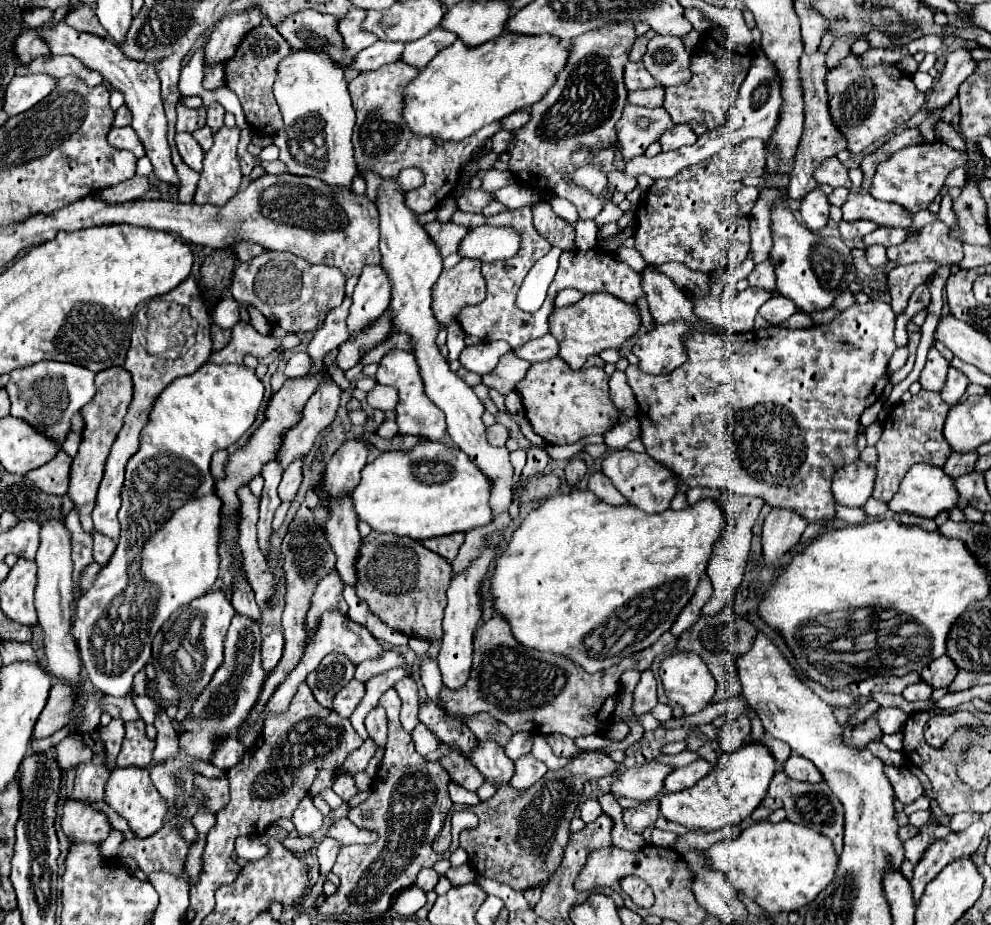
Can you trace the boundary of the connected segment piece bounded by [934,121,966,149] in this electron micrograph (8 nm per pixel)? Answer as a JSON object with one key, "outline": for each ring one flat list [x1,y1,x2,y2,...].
{"outline":[[938,121,936,127,934,127,934,133,936,133,936,139,938,139,938,141,942,141,942,143,946,143,946,145,952,145,954,149,966,149,962,135,956,133,948,123]]}

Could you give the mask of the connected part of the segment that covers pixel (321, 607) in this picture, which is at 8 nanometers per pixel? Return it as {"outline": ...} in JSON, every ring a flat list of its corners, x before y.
{"outline":[[338,571,328,573,316,587,314,595,312,595,312,605,308,611,308,627,318,627,320,623,320,615,332,607,338,607,342,613,348,611,348,605,342,597,342,579,338,575]]}

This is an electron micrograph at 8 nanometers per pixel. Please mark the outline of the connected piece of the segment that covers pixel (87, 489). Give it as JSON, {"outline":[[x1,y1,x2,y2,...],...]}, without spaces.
{"outline":[[110,367,110,369,96,373,96,387,98,387,98,391,96,391,94,399,82,409,82,417,86,421,86,427,82,433,84,439,80,443,78,455,72,459,70,489,68,489,68,495,72,497,74,505,80,511,80,523,86,531,94,529,90,513,94,509,98,485,100,485,102,475,104,475,104,463,106,463,110,447,112,447,112,443,114,443,122,423,124,423,124,415,126,415,130,399,132,399,132,375,124,367]]}

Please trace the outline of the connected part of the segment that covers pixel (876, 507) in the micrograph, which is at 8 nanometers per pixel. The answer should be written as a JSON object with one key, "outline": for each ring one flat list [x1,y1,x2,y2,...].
{"outline":[[870,497,868,503,864,503,864,509,862,509,868,517,878,517,878,515,884,515,888,511,888,503,878,503]]}

